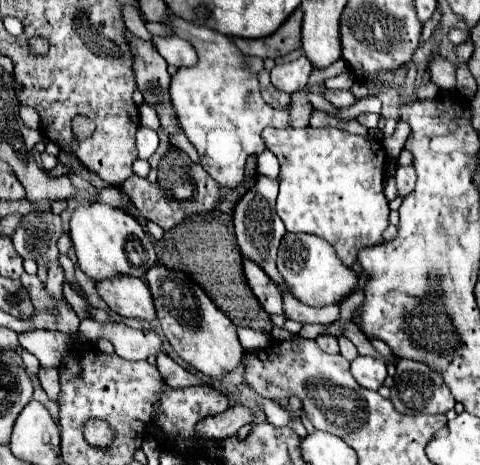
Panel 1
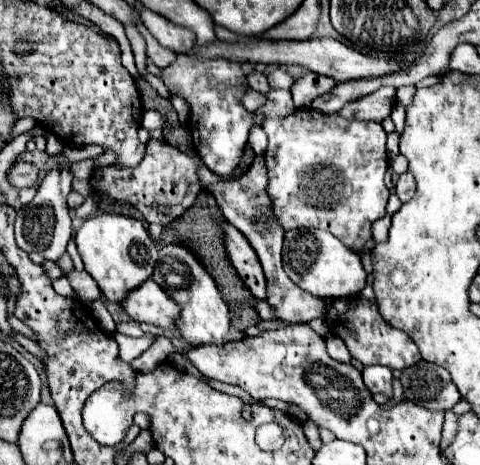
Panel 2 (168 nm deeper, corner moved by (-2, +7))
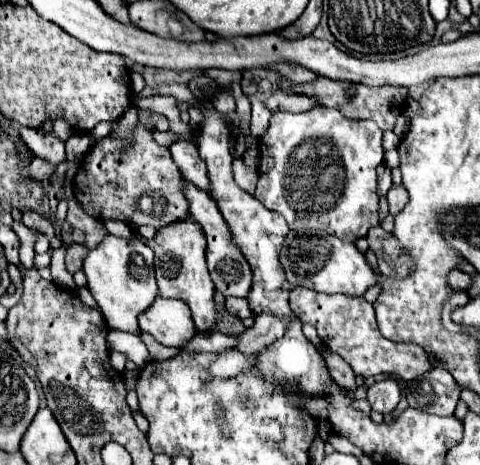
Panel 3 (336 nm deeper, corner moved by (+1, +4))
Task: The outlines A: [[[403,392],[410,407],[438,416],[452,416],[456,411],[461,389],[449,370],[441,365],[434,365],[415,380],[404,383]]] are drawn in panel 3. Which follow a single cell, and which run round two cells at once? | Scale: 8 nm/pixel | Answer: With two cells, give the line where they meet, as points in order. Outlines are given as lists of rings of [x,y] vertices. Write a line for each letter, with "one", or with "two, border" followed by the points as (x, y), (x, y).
A: one

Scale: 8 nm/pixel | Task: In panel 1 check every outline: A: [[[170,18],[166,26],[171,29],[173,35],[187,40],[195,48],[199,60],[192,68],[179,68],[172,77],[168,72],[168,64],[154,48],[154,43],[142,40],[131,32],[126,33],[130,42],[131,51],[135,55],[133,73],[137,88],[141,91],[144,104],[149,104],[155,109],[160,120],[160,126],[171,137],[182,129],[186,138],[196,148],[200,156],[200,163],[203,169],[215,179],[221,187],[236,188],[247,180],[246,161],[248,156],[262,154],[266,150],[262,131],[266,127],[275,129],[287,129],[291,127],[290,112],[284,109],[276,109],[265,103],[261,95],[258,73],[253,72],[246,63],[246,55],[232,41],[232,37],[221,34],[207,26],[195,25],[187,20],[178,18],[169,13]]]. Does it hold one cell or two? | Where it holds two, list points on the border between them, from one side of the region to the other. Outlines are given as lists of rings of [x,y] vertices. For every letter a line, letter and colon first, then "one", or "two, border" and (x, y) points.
A: two, border (171, 77), (169, 97), (180, 128)

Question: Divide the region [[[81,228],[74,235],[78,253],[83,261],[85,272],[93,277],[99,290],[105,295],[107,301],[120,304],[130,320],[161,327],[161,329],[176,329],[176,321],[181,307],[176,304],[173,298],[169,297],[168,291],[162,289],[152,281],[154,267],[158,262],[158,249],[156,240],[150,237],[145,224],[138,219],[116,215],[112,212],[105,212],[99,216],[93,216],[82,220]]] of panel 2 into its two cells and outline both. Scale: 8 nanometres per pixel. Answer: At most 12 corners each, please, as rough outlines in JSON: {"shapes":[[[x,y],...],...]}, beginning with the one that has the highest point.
{"shapes":[[[105,212],[74,235],[85,272],[122,304],[153,276],[156,240]],[[152,278],[120,306],[130,320],[176,329],[181,307]]]}

